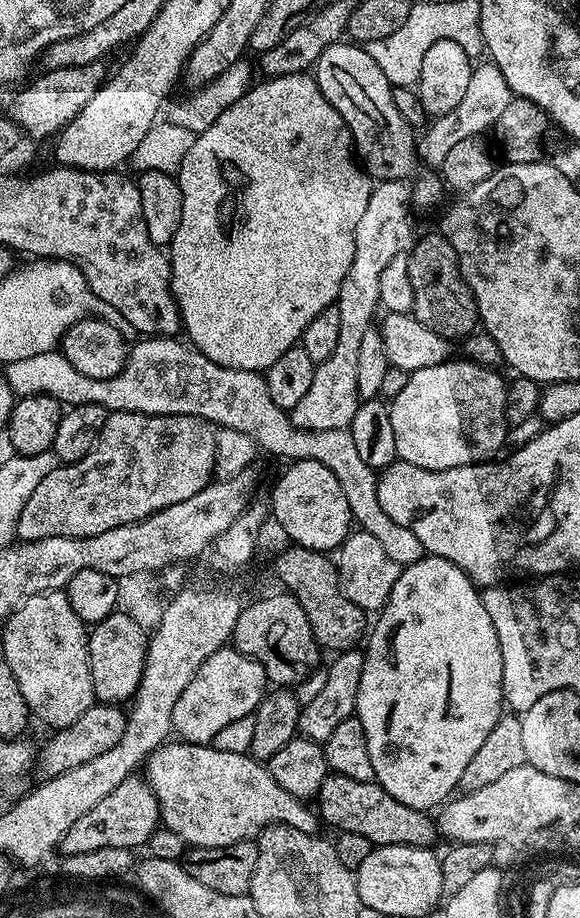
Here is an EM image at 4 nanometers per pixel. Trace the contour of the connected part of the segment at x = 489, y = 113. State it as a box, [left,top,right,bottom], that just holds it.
[416,62,513,170]

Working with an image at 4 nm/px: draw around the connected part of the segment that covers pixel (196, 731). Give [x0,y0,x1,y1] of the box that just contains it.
[172,646,269,745]

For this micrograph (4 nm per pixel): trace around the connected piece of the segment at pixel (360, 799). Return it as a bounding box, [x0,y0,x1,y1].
[314,774,438,848]

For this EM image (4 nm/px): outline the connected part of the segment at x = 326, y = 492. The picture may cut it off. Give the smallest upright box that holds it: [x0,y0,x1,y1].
[270,460,353,554]

